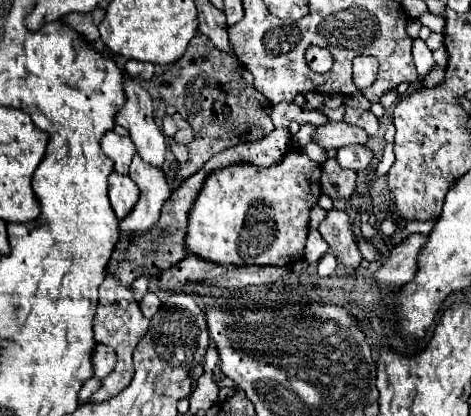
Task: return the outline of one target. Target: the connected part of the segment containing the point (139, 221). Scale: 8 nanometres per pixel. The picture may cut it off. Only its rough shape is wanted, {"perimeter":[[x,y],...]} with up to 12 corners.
{"perimeter":[[138,155],[130,179],[140,187],[132,213],[120,221],[122,235],[150,231],[172,195],[164,173]]}

